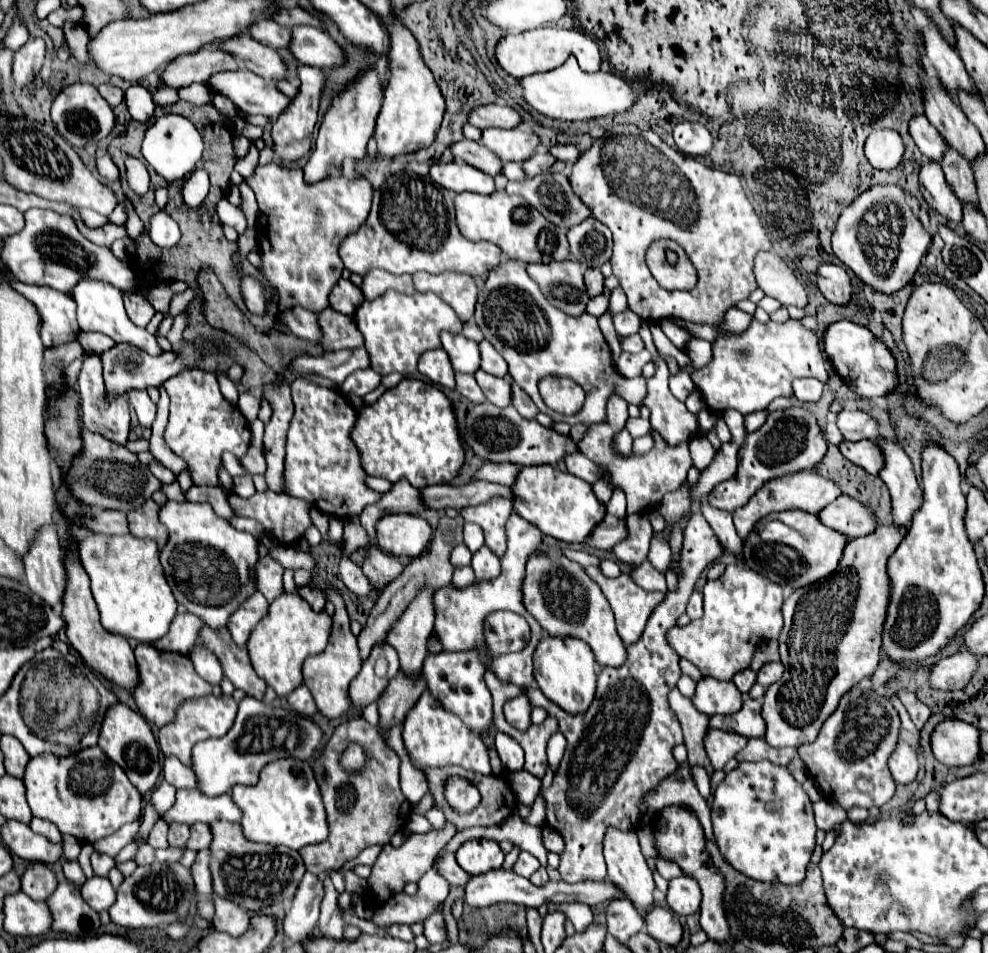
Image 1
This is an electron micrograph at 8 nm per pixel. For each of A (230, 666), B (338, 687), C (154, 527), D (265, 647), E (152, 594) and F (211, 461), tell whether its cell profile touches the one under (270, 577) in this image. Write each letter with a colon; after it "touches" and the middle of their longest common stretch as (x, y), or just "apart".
A: apart
B: apart
C: apart
D: touches (276, 597)
E: apart
F: apart

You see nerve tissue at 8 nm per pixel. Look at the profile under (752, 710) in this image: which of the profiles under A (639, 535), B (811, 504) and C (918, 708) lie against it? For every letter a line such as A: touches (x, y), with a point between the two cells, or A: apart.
A: apart
B: apart
C: apart

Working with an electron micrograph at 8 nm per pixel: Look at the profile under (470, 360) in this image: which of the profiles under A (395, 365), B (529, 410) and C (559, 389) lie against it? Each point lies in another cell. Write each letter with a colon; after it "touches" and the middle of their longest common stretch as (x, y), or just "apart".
A: touches (446, 331)
B: apart
C: apart

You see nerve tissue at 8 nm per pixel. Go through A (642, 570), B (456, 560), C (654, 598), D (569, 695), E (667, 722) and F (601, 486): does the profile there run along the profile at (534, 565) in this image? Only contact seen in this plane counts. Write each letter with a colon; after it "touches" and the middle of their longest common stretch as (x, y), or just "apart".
A: apart
B: apart
C: touches (608, 603)
D: touches (578, 639)
E: touches (621, 663)
F: apart

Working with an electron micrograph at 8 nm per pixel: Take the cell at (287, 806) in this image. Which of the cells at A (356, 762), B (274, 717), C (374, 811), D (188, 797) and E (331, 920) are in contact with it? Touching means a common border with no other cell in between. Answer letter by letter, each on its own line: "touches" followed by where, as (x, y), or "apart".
A: apart
B: touches (263, 767)
C: touches (323, 808)
D: touches (236, 805)
E: apart

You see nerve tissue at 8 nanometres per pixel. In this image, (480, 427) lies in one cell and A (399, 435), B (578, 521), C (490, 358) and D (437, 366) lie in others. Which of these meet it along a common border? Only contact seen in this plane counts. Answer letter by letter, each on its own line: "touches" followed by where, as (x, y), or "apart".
A: touches (461, 438)
B: touches (538, 464)
C: apart
D: apart

